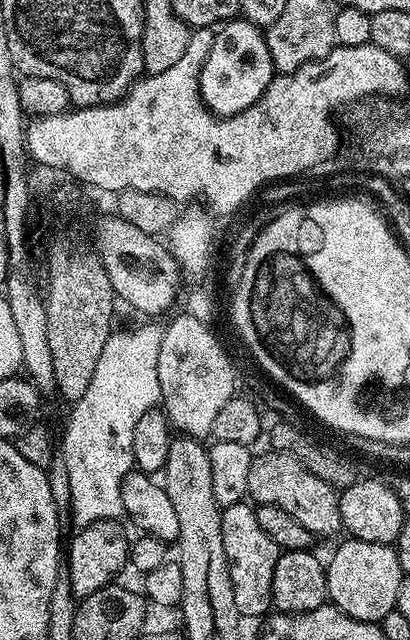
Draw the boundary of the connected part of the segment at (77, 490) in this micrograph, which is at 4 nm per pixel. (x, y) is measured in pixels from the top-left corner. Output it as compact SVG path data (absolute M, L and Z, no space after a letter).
M148 321L145 327L136 327L133 331L113 330L112 336L102 348L102 357L98 357L98 366L86 393L71 404L72 416L68 419L68 428L62 435L62 462L69 473L70 499L68 507L76 525L98 523L101 519L119 520L124 515L122 505L122 480L133 470L132 442L134 425L146 409L157 406L160 397L158 381L158 349L162 334L159 322Z

